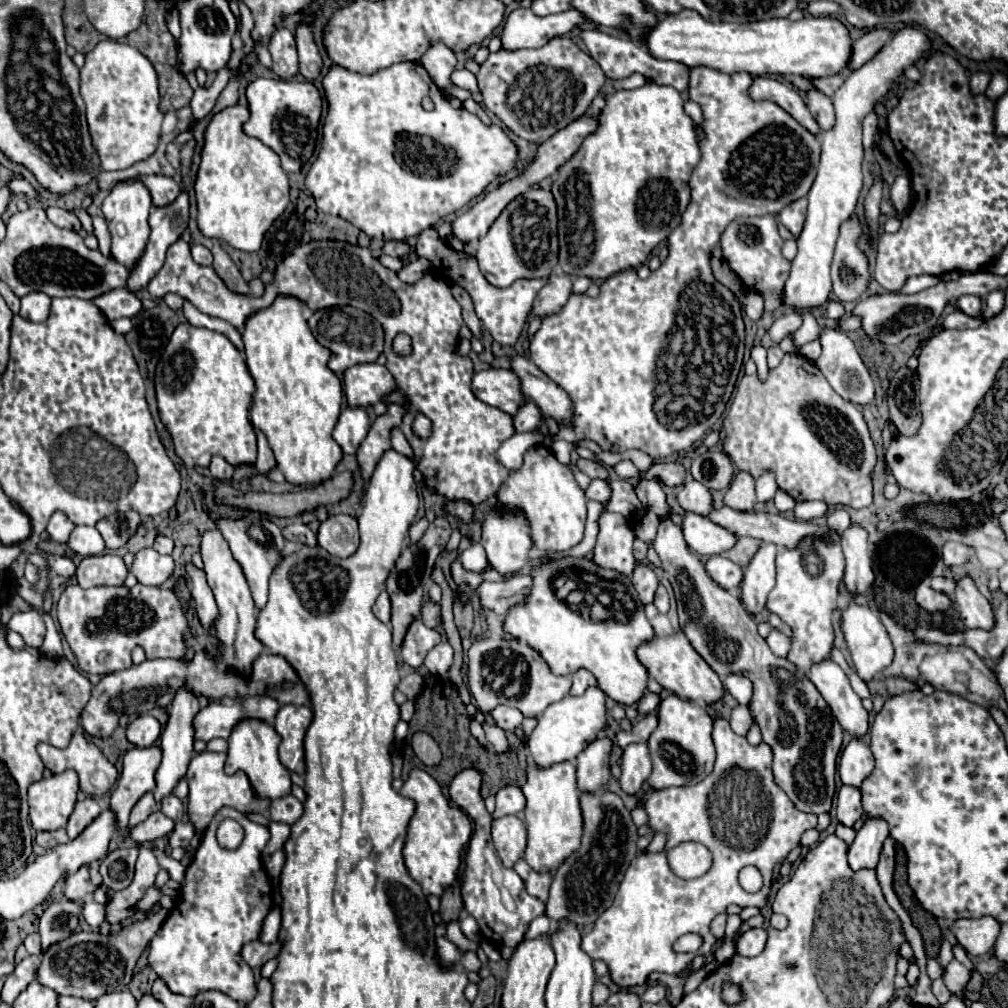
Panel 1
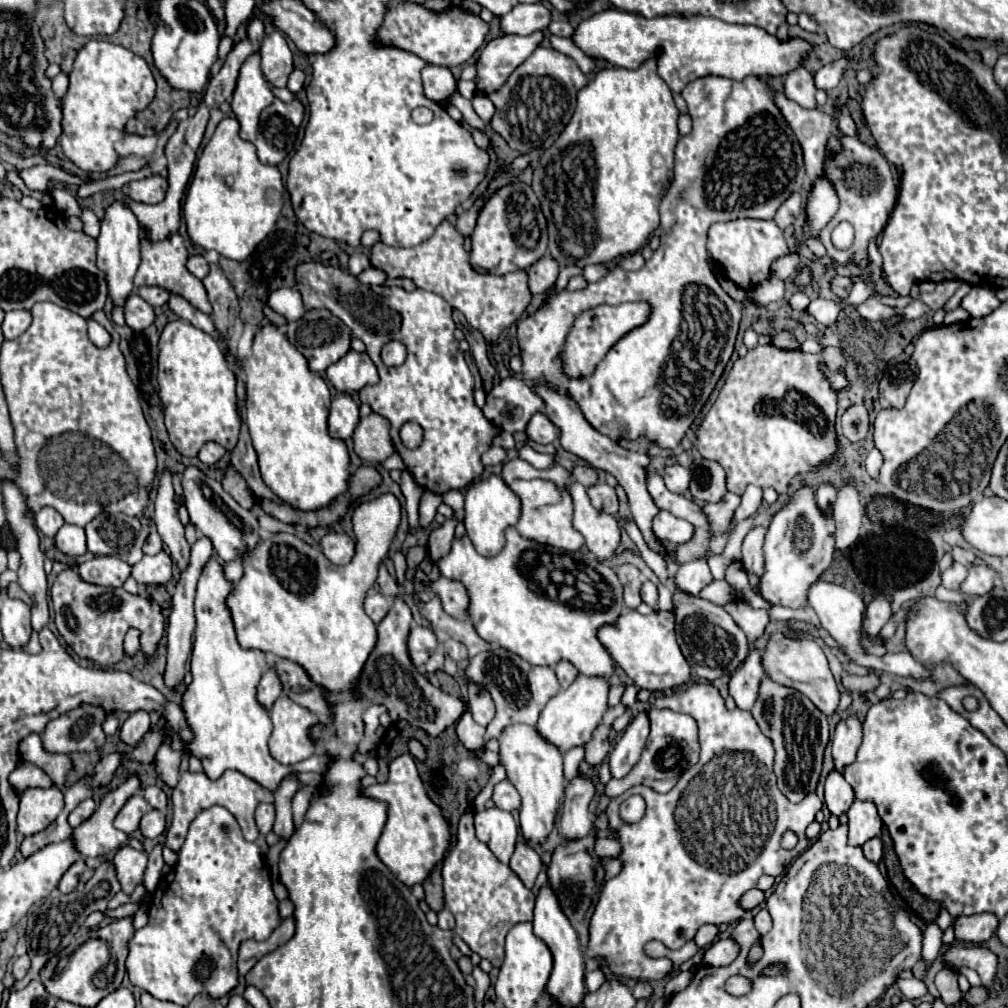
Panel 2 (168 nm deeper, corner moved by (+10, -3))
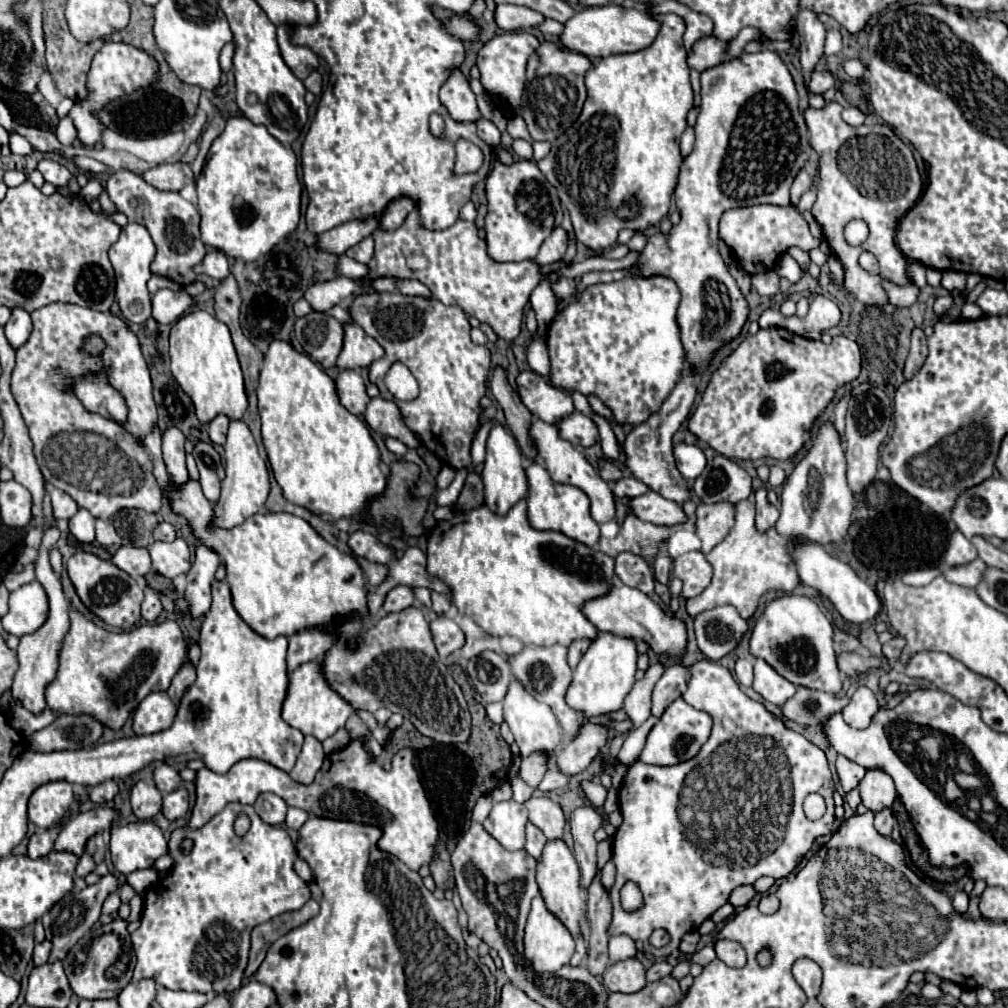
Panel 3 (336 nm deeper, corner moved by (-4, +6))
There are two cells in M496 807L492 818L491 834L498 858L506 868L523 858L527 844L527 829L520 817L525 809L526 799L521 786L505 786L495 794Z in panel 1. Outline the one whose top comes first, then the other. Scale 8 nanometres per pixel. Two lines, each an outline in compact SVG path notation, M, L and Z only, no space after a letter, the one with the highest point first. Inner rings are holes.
M505 786L496 792L495 798L496 807L494 812L490 813L492 820L506 815L522 815L525 809L526 799L522 794L521 786Z
M506 815L492 820L491 834L498 858L506 868L523 858L527 844L527 829L520 815Z

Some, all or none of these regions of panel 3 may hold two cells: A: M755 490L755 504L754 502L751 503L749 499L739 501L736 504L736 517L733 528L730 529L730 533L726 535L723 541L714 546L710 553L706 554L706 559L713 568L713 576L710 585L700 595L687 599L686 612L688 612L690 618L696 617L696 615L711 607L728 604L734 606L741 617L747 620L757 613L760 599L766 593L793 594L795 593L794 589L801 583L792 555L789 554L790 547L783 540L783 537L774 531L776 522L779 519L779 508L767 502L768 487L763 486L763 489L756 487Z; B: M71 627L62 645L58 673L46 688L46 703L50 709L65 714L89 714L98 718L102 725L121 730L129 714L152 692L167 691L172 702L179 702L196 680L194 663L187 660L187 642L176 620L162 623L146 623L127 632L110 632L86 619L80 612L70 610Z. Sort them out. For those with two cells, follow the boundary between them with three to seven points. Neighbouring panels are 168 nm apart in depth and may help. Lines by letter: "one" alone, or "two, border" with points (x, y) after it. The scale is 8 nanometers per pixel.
A: two, border (755, 504), (755, 528), (759, 532), (773, 531)
B: two, border (187, 660), (171, 678), (167, 690)

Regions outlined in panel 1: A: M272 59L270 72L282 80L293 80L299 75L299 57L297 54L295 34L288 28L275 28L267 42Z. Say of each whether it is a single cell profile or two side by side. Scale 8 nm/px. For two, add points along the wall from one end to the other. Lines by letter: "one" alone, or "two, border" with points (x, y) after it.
A: one

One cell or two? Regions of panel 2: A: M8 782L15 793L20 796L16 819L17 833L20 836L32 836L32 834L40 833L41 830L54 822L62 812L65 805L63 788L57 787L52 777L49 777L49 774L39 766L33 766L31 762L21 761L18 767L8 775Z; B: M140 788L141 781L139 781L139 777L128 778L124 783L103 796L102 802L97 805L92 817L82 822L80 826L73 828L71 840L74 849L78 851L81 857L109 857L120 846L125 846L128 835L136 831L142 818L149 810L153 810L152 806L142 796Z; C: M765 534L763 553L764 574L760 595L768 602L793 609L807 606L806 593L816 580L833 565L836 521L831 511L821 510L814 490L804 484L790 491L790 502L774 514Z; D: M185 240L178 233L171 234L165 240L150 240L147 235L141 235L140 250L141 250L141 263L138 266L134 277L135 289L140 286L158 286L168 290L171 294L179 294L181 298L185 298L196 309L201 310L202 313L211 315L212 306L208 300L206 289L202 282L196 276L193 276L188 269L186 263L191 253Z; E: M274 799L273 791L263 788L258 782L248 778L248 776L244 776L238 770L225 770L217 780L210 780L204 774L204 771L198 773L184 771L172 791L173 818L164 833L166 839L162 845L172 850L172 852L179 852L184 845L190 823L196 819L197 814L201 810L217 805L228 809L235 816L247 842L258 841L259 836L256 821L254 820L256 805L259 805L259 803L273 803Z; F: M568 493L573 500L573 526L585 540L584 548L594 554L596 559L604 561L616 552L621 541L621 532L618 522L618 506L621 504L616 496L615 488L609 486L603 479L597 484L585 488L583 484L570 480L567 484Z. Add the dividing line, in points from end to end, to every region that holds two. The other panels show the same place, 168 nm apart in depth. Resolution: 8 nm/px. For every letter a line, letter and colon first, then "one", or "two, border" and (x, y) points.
A: two, border (56, 786), (28, 787), (19, 795)
B: two, border (139, 792), (134, 793), (123, 804), (113, 820), (113, 825), (127, 835)
C: one
D: one
E: one
F: two, border (587, 489), (586, 492), (590, 502), (597, 509), (616, 516)

